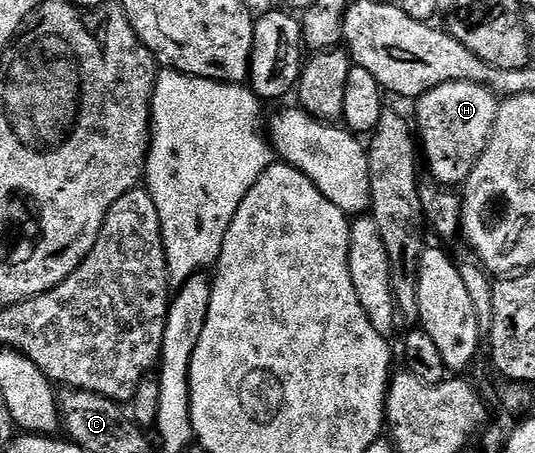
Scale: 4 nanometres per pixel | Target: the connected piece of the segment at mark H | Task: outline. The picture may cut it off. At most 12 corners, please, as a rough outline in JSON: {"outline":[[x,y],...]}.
{"outline":[[477,83],[416,100],[432,182],[457,189],[487,149],[498,96]]}

